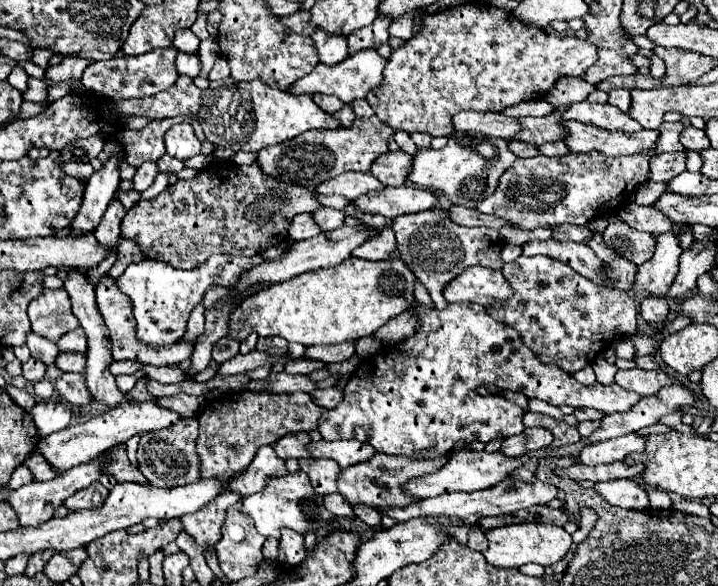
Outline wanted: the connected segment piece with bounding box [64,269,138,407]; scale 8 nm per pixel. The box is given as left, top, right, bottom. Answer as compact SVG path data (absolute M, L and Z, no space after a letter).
M68 269L68 277L64 281L64 289L68 291L70 301L72 301L72 313L78 317L80 327L84 329L86 339L88 339L88 353L86 353L88 363L86 363L84 377L86 377L86 389L90 393L90 397L96 403L104 403L106 407L116 407L116 405L124 405L124 403L138 403L130 395L120 393L120 389L116 389L114 375L108 371L108 367L112 363L110 337L108 337L108 329L104 325L104 319L102 319L102 315L98 311L98 305L96 305L96 299L94 299L94 285L92 285L92 281L88 281L88 273L80 271L80 269Z

